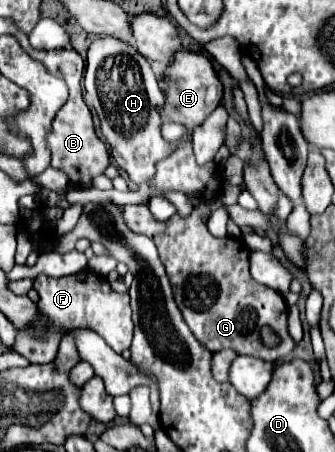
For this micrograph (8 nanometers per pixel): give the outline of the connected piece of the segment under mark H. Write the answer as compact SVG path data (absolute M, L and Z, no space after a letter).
M97 38L87 50L83 86L87 98L97 110L115 166L125 170L137 186L147 184L147 180L155 174L155 164L169 156L177 146L177 142L165 142L161 138L161 116L155 106L165 98L157 76L153 74L151 62L125 40Z

